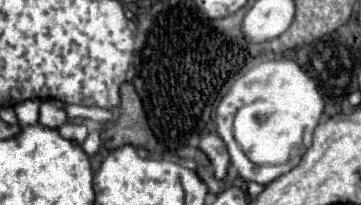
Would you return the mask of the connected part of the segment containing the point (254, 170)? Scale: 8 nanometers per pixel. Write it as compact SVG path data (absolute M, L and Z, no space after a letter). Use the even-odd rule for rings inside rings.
M260 54L245 62L225 84L229 84L228 92L218 103L215 121L219 135L223 136L223 141L227 144L230 163L237 168L239 176L247 182L269 184L277 176L295 168L301 152L311 144L313 130L319 124L325 108L325 102L313 78L295 60L269 60ZM289 138L301 138L301 142L295 146L295 142ZM293 146L295 150L303 146L303 150L297 150L297 154L291 156L289 152Z

